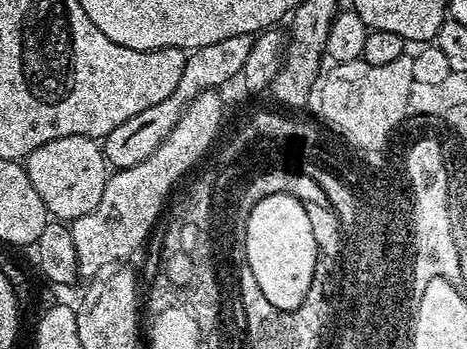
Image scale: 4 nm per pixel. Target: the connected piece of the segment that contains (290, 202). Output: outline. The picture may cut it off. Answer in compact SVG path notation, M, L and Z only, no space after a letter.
M271 194L261 199L247 219L245 245L243 261L250 265L268 302L281 310L298 309L311 287L319 250L319 237L313 232L308 208L289 194Z

